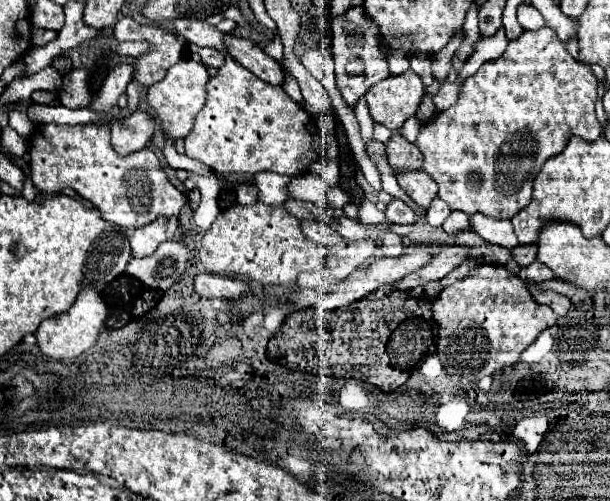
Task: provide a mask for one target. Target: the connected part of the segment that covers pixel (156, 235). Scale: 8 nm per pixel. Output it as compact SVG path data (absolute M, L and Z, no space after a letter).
M157 217L153 223L135 229L133 237L131 237L131 253L133 255L153 253L159 247L159 243L169 239L167 227L169 227L169 219L167 217L163 217L163 219Z

